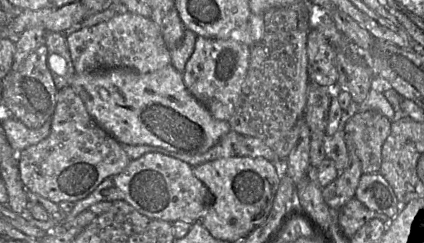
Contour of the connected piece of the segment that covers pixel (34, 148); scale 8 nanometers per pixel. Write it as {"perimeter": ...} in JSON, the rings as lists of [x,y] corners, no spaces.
{"perimeter":[[[71,86],[57,93],[48,136],[18,152],[26,190],[57,204],[86,198],[103,180],[121,173],[130,161],[121,144],[90,117]]]}

